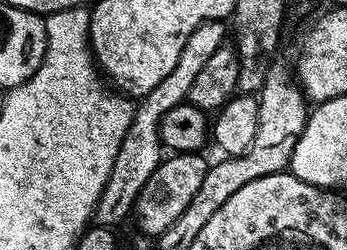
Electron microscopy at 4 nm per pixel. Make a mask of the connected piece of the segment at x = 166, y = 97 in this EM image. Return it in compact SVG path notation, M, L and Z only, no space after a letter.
M204 21L195 31L191 31L191 39L187 39L183 52L179 55L179 63L175 63L175 71L146 93L136 102L131 119L131 127L127 127L127 135L123 135L123 147L119 147L119 155L115 155L115 167L111 167L111 175L107 179L107 187L99 197L95 221L102 228L112 228L121 222L125 216L134 212L137 196L142 187L151 179L151 175L161 166L163 160L163 146L159 135L159 123L171 107L186 104L191 83L195 83L195 75L203 71L207 59L219 51L221 45L227 41L227 25L225 21Z

